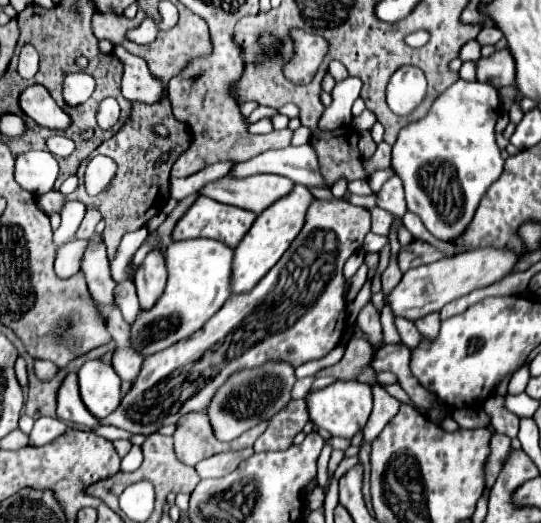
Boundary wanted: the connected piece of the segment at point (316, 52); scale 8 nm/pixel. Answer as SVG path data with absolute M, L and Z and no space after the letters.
M291 29L291 41L293 41L293 55L283 67L283 73L289 81L305 85L313 79L315 71L325 59L329 43L327 39L311 35L303 29Z

